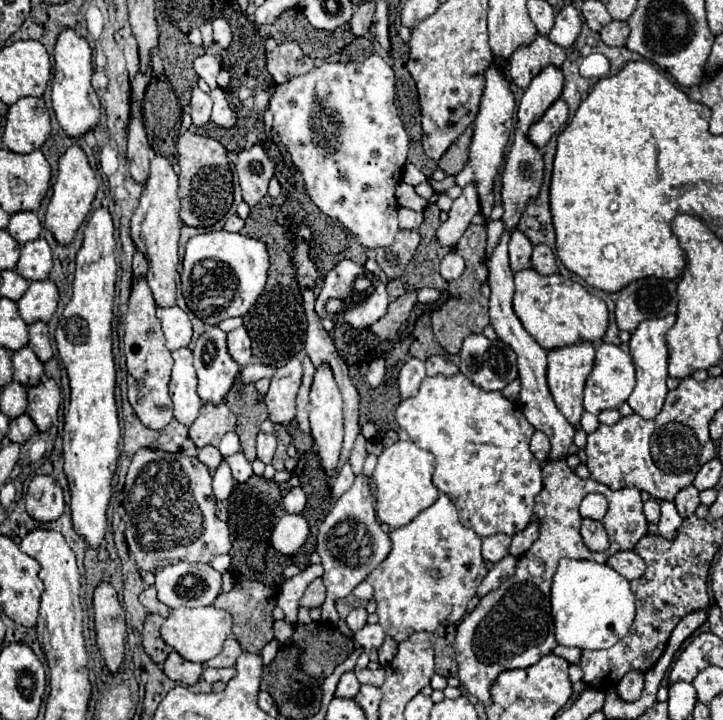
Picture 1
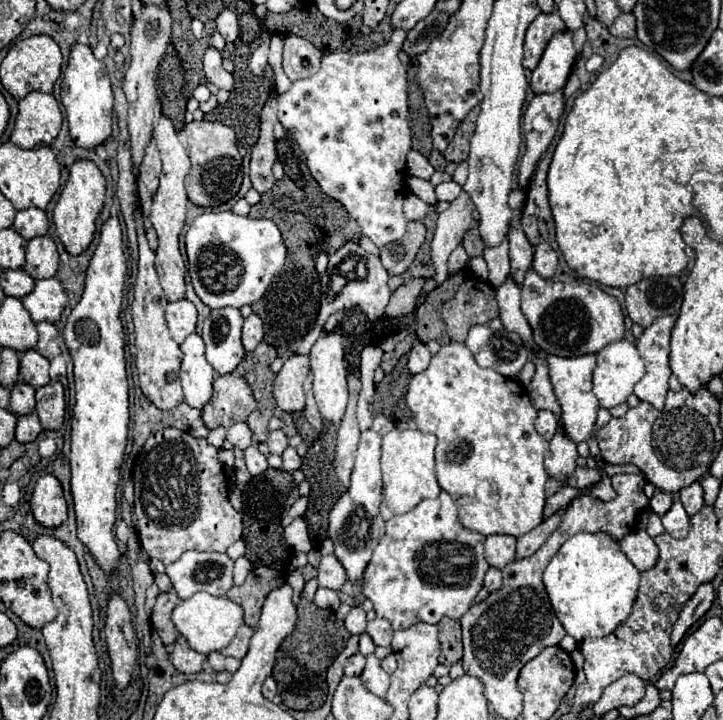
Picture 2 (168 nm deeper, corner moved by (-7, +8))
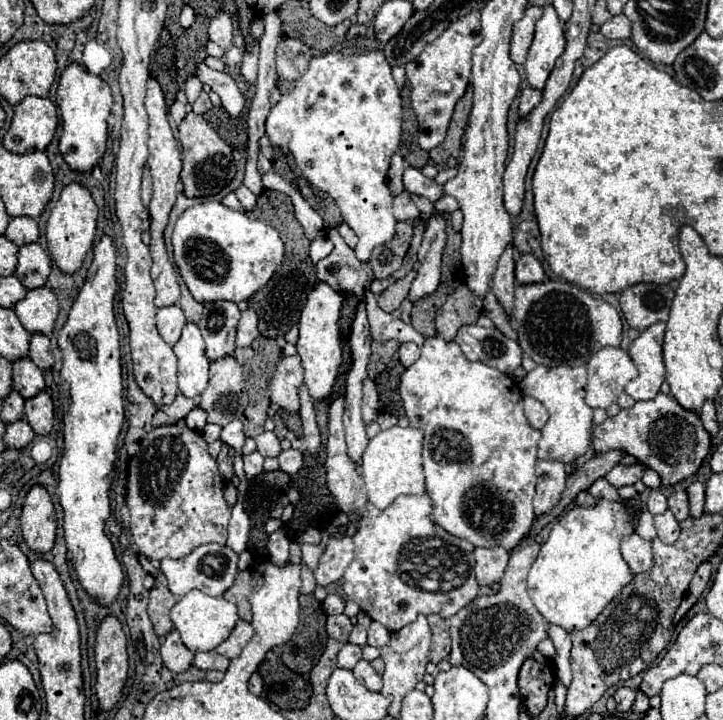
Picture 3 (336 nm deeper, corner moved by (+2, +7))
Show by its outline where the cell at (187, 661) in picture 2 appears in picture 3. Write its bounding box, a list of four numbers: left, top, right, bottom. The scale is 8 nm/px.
[160,629,194,673]

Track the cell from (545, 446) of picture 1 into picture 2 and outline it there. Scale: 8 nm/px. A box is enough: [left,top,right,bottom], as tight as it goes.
[535,410,557,440]

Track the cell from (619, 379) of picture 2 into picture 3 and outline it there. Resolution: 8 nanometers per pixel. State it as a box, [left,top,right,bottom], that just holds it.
[586,347,638,409]

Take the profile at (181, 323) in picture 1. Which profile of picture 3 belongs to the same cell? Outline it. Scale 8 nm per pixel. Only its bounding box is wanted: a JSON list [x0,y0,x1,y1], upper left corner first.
[156,305,186,345]

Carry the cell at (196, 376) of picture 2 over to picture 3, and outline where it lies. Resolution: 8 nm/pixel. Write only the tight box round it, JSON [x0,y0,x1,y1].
[174,323,208,397]

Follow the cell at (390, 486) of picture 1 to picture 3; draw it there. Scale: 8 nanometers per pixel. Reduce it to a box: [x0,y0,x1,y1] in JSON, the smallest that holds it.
[362,425,424,509]

